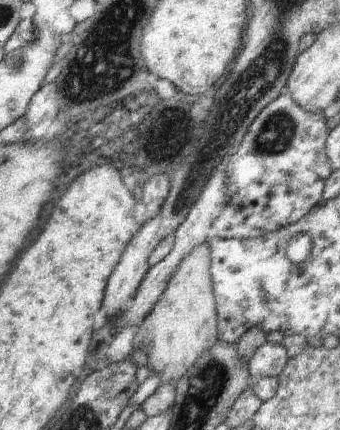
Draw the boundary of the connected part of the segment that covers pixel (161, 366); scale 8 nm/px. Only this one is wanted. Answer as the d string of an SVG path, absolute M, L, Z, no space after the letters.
M209 244L196 246L196 249L180 262L178 269L168 282L168 287L163 291L154 309L144 319L141 331L134 336L132 347L136 351L140 349L148 356L146 367L150 370L151 375L160 377L159 386L171 383L176 387L179 379L183 378L196 363L196 360L218 340L217 307L212 278L209 274L210 264L211 249Z

